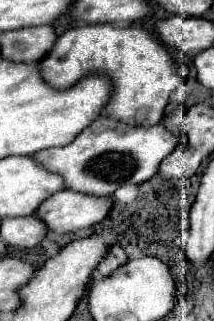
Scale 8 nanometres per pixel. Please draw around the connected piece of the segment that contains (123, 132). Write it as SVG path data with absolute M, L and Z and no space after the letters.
M96 118L72 140L72 144L40 150L32 154L32 158L38 160L48 172L60 174L68 190L92 196L112 196L124 184L142 184L150 180L158 172L160 162L180 142L182 140L162 124L142 128L128 126L112 118Z

